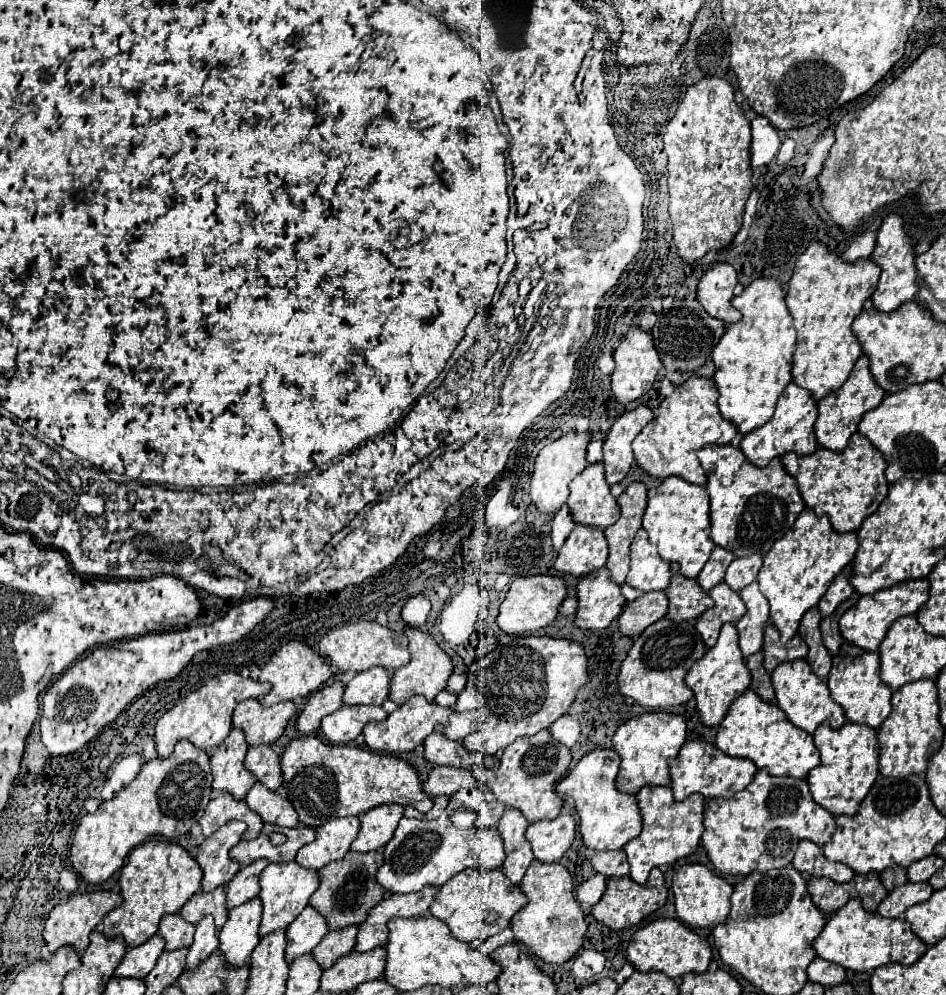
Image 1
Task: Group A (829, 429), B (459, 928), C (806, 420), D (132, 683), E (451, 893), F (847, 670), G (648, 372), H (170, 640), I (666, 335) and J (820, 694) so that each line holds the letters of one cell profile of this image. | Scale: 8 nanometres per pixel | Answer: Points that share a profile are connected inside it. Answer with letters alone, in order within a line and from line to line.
A
B E
C
D H
F
G
I
J

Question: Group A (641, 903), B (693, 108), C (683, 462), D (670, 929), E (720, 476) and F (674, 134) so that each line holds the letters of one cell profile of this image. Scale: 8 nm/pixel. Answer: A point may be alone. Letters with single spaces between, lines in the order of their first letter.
A
B F
C
D
E

